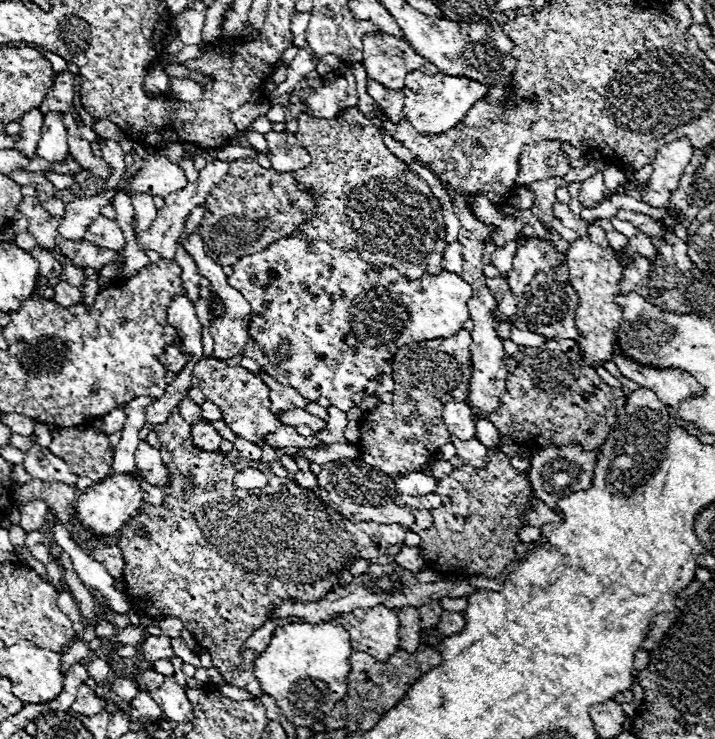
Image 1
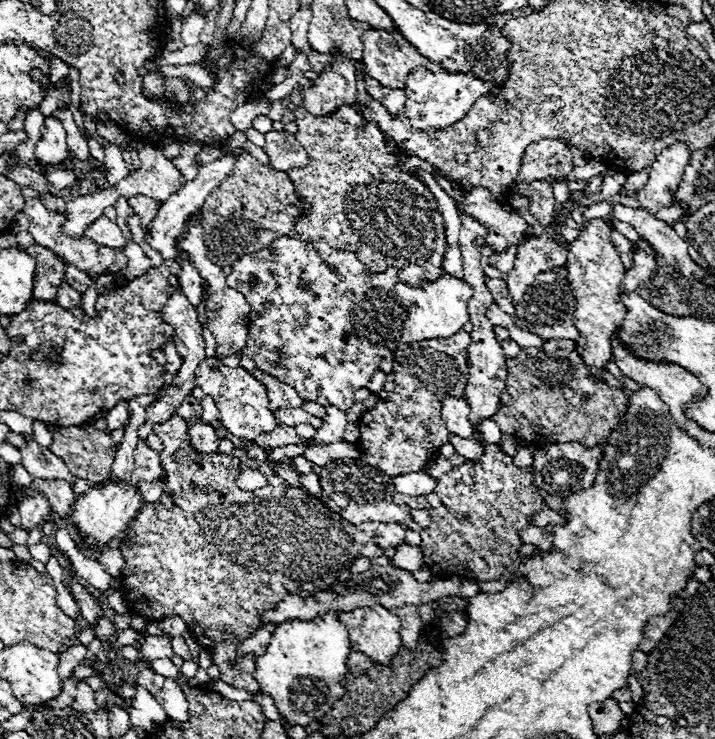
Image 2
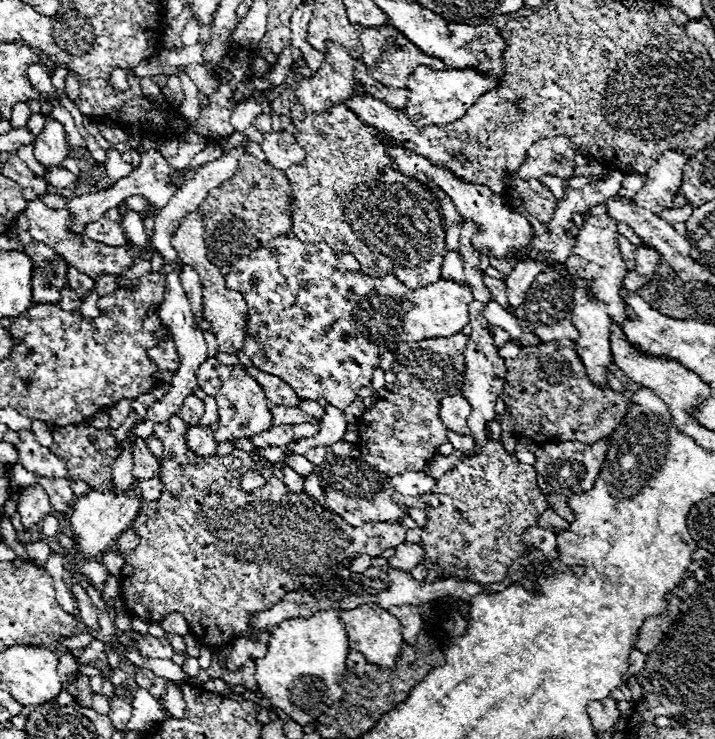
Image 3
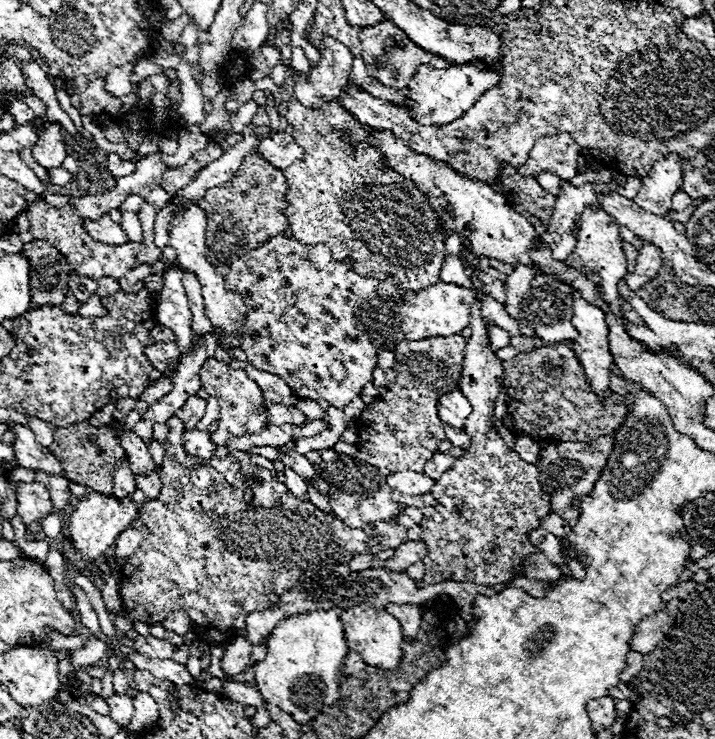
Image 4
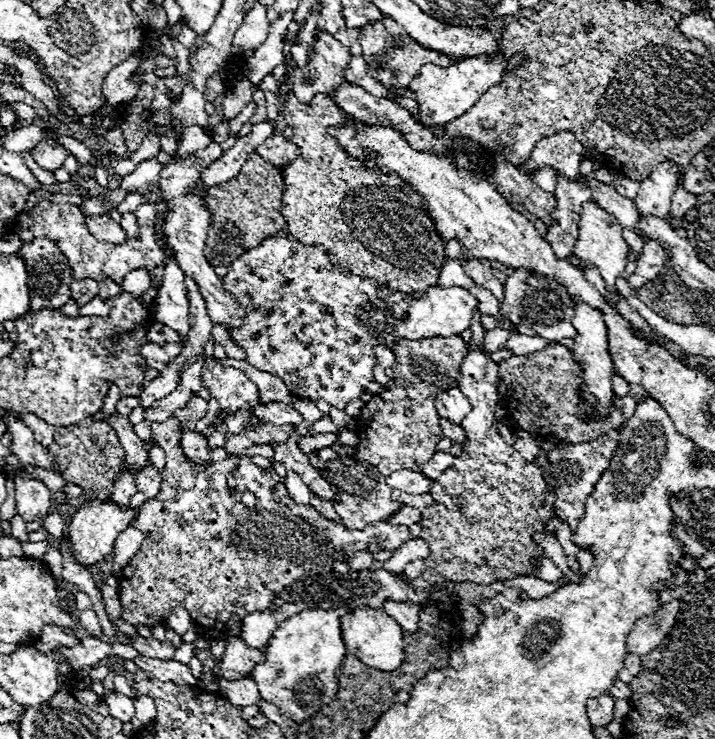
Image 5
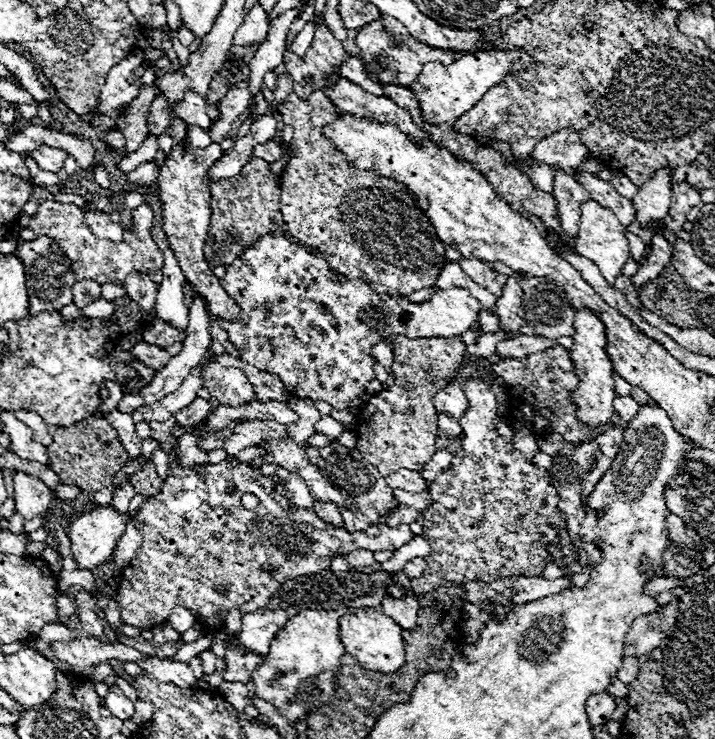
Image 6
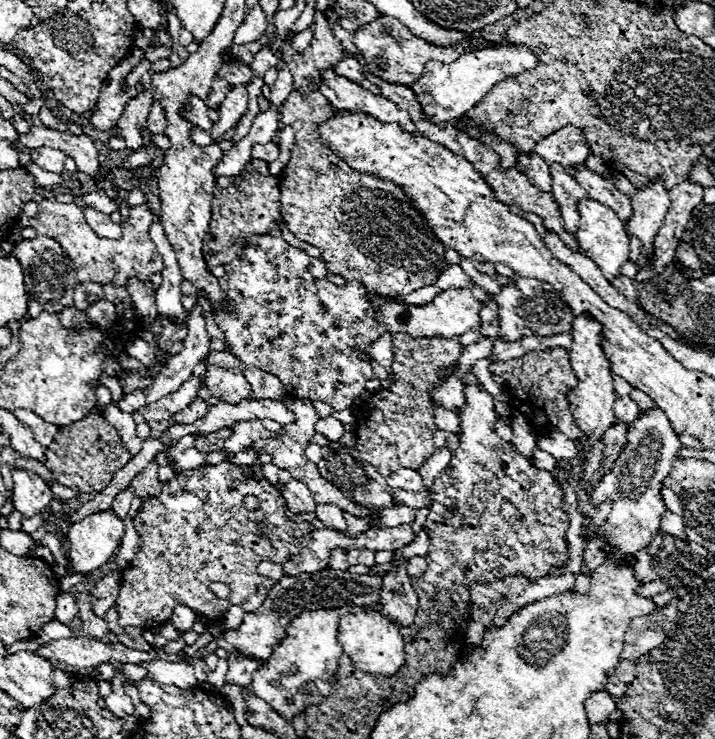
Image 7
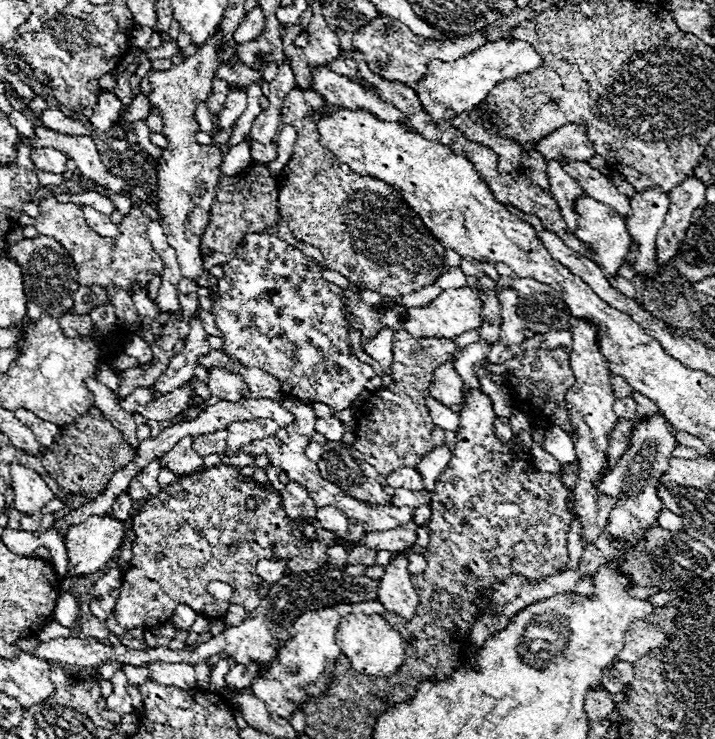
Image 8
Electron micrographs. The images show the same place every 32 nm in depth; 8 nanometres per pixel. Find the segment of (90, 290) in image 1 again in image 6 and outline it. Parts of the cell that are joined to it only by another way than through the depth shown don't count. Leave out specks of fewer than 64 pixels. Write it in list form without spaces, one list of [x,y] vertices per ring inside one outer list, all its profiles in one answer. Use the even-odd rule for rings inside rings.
[[[100,298],[100,300],[90,302],[86,308],[82,308],[82,314],[88,316],[88,318],[98,318],[102,322],[108,322],[112,318],[112,314],[114,314],[114,306],[108,300]]]

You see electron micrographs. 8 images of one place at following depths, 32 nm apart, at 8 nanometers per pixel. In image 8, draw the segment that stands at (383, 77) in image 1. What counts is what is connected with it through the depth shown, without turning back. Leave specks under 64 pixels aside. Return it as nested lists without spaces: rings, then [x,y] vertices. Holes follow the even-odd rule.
[[[380,14],[354,34],[352,44],[358,52],[362,52],[366,56],[366,62],[368,62],[368,66],[374,74],[384,76],[388,80],[398,80],[402,84],[412,84],[426,74],[426,68],[428,68],[430,60],[450,62],[450,60],[456,60],[464,54],[474,52],[482,44],[486,44],[486,30],[462,34],[460,38],[456,38],[456,42],[454,40],[432,40],[432,38],[424,38],[424,36],[414,34],[402,22]]]

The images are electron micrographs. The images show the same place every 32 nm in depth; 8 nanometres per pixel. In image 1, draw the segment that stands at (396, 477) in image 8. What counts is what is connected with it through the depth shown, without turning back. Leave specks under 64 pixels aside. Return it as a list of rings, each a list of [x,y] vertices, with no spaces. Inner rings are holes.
[[[410,472],[406,476],[394,478],[396,490],[400,494],[408,494],[408,496],[426,496],[432,494],[436,488],[436,478],[428,476],[424,472]]]

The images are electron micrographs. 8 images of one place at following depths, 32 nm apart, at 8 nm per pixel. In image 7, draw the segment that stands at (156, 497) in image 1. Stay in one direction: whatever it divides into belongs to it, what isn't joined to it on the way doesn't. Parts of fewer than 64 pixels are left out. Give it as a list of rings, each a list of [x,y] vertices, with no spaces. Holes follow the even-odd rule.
[[[150,462],[138,476],[132,478],[130,482],[130,490],[134,492],[134,496],[142,498],[142,500],[148,500],[152,496],[158,496],[162,484],[158,480],[158,464],[156,462]]]

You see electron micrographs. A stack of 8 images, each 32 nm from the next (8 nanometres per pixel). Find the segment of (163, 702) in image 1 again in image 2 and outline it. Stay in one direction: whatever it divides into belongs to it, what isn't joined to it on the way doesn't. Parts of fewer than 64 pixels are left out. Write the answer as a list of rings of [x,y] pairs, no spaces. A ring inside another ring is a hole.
[[[166,678],[162,692],[156,694],[154,698],[166,710],[168,718],[172,718],[172,720],[188,720],[188,702],[184,698],[182,688],[172,678]]]

